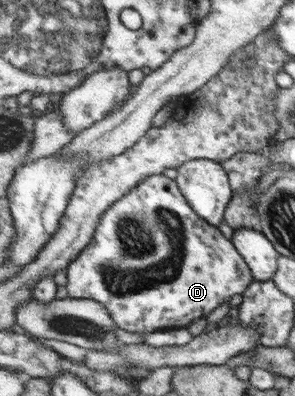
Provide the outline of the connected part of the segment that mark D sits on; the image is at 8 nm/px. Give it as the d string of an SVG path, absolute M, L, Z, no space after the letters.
M164 173L143 179L137 187L131 189L129 194L126 194L121 200L118 200L118 202L102 216L102 220L95 231L94 239L89 243L89 246L86 246L85 250L82 250L82 254L79 255L65 271L68 274L68 283L65 287L69 297L90 298L102 302L111 311L119 328L142 334L167 329L186 329L193 320L205 318L209 316L215 308L223 306L227 300L229 301L231 296L235 296L235 294L243 296L244 292L256 280L254 272L243 256L241 256L238 248L234 245L234 241L227 238L218 227L213 226L209 221L199 216L191 206L188 198L182 193L178 181L167 177Z

